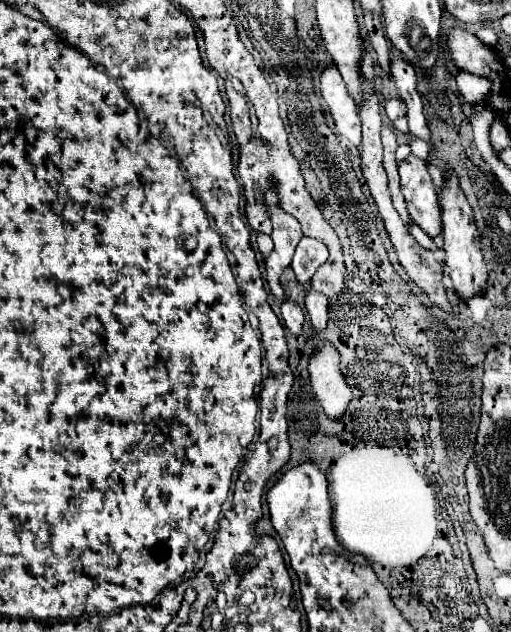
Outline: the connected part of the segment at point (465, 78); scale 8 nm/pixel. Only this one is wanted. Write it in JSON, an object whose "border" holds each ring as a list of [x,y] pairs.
{"border":[[[459,72],[455,76],[455,82],[457,82],[459,94],[469,104],[483,104],[485,98],[487,98],[487,90],[491,88],[489,80],[475,76],[475,74],[469,74],[469,72]]]}

